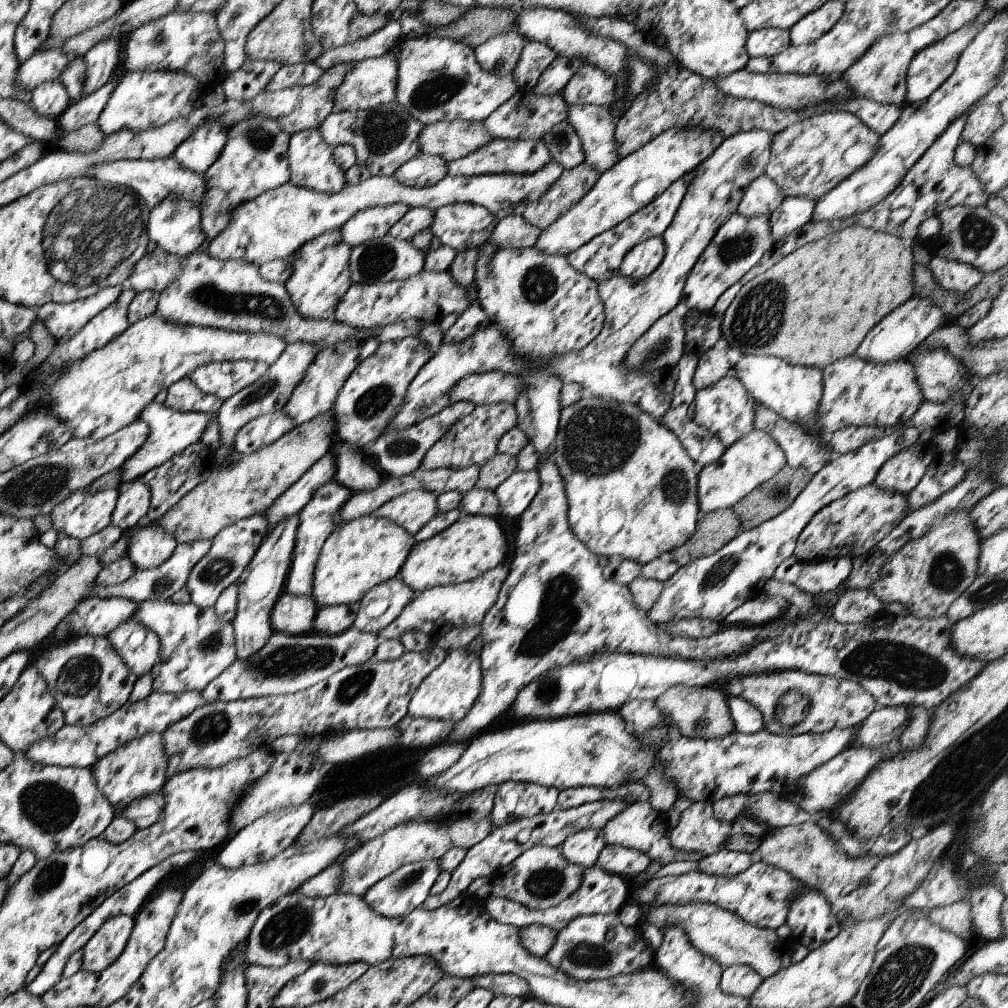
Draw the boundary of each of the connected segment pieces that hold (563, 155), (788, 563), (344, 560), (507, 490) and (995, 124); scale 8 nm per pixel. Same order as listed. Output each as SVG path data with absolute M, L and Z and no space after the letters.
M566 121L552 126L541 139L547 145L551 158L562 164L564 169L574 168L585 163L582 142L576 130Z
M793 555L776 568L773 578L779 582L794 584L802 592L821 596L836 590L838 586L842 585L842 582L846 582L852 568L852 558L850 557L802 561L796 560Z
M367 515L340 523L322 544L314 566L312 598L315 604L318 608L359 604L372 588L397 577L415 546L414 536L392 520Z
M536 469L515 471L494 491L498 498L500 514L513 519L521 517L530 507L538 490L540 490L540 480Z
M998 105L977 106L968 114L961 141L970 142L975 147L983 146L1005 122Z

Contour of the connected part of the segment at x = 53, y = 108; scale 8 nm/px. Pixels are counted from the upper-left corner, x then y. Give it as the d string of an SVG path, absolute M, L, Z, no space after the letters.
M60 79L38 84L30 92L28 103L41 116L56 120L69 108L68 92Z

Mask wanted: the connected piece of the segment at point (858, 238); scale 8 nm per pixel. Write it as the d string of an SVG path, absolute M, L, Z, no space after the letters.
M854 225L832 235L826 234L794 250L740 288L724 312L722 340L746 355L771 355L787 364L823 370L856 353L868 332L912 297L914 266L911 246L899 237Z

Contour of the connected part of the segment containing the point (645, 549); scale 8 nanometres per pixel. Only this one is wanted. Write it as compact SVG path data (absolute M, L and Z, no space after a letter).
M584 389L581 400L568 408L562 408L554 445L556 450L554 450L552 460L560 472L562 482L564 482L564 492L566 492L568 502L567 520L570 529L575 533L576 539L580 540L580 543L583 543L592 554L596 554L598 557L622 556L622 558L636 560L640 564L647 564L662 554L668 555L674 548L678 548L684 542L692 539L700 520L696 492L699 467L692 461L680 440L668 428L660 424L658 419L652 419L652 416L641 412L634 404L617 403L613 400L600 398L593 395L588 389Z

